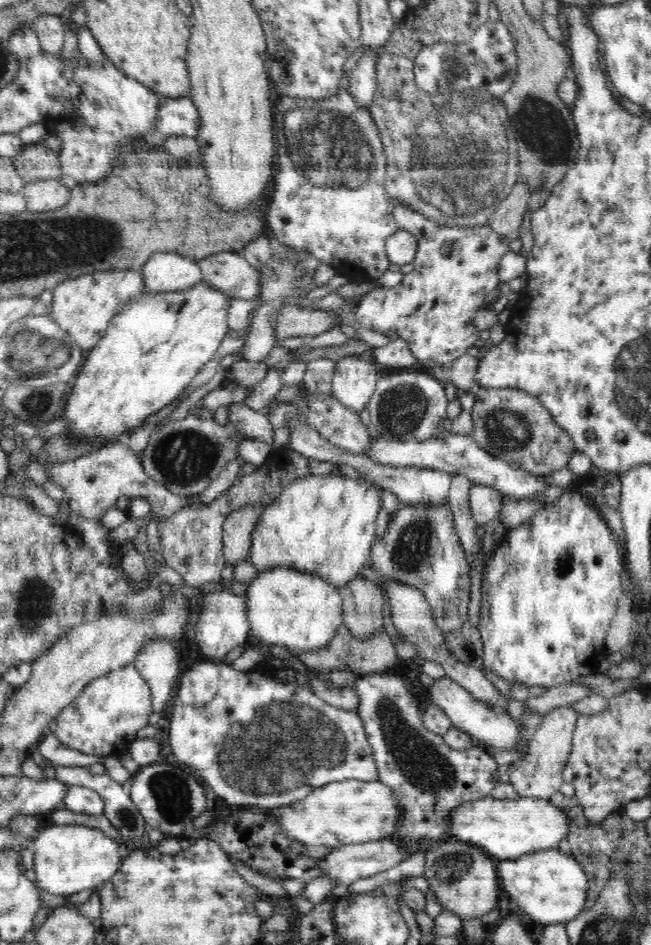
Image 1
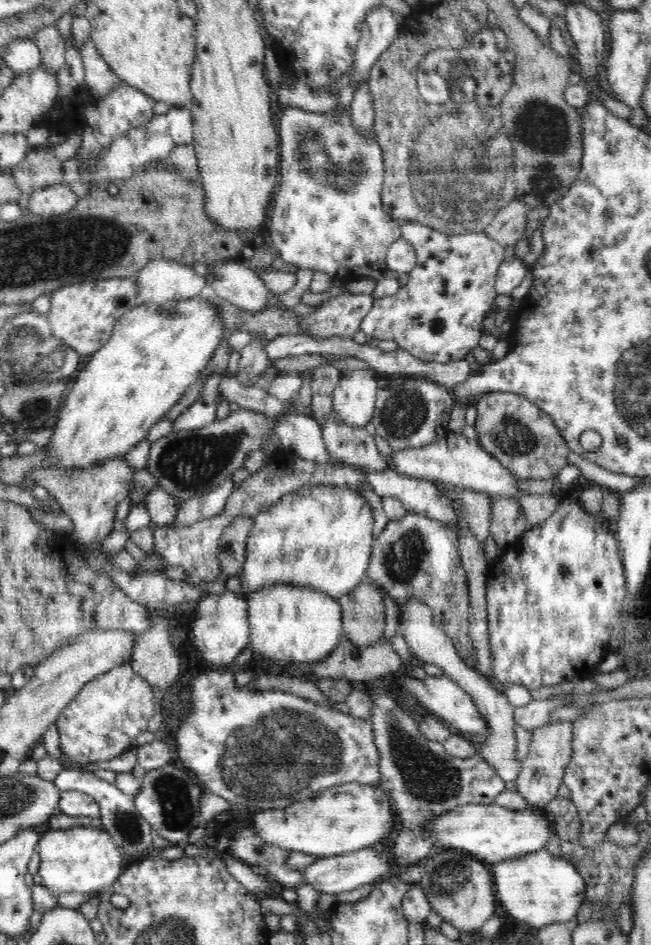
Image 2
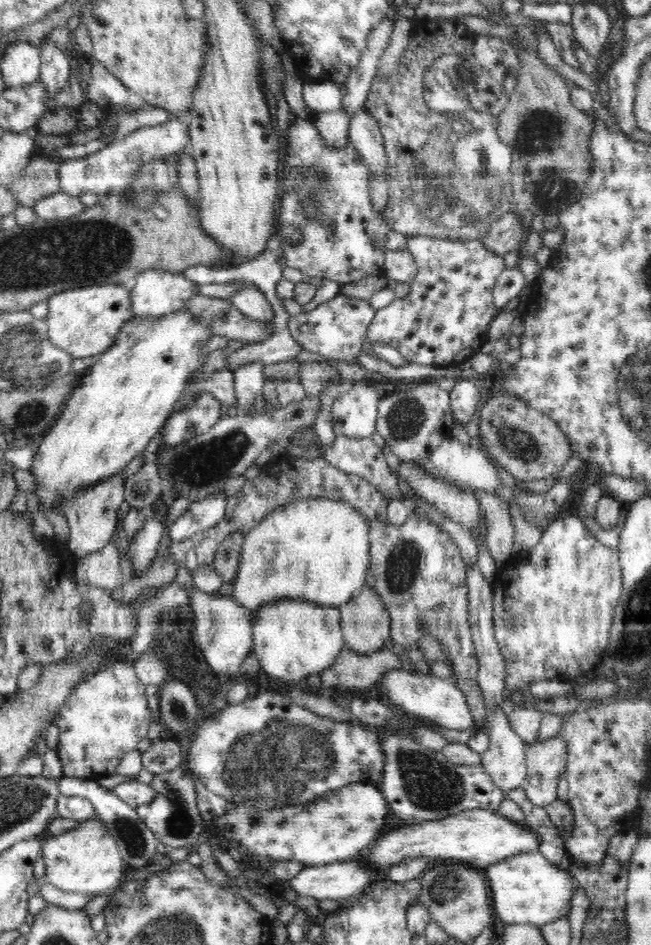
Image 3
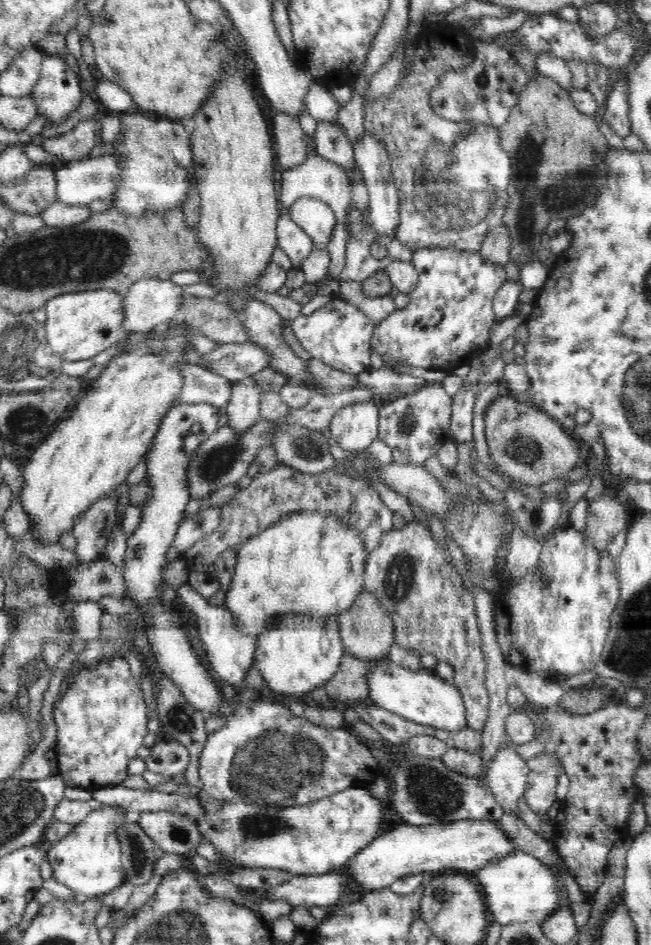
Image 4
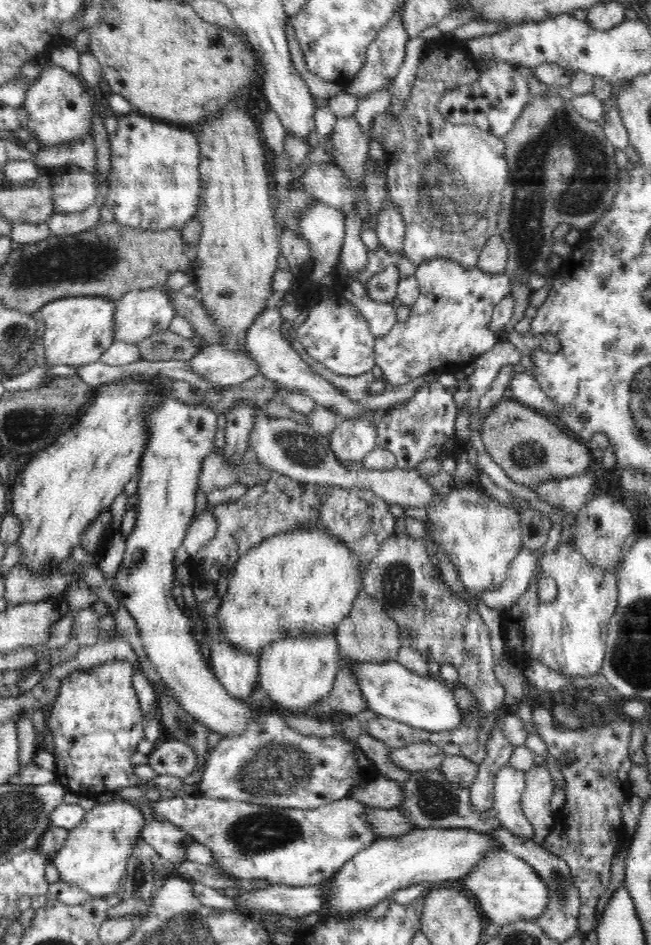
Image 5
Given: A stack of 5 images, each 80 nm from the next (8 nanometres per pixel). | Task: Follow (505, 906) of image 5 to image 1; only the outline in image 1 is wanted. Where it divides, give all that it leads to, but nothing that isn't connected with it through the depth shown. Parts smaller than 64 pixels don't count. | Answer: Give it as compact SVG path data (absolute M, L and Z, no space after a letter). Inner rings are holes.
M556 848L497 861L497 874L506 896L514 900L519 912L529 916L533 923L566 923L578 917L585 908L589 889L586 873L574 857Z

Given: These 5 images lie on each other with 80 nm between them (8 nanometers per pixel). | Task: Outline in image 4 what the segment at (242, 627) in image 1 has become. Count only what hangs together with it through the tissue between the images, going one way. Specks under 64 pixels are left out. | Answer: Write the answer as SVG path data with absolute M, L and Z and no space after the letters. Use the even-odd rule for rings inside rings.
M189 584L179 586L177 596L180 596L182 604L188 604L190 610L197 618L197 628L210 661L210 670L218 680L226 681L228 684L237 686L241 692L246 693L247 689L242 683L246 672L252 663L255 662L255 641L254 637L242 633L233 622L230 609L226 605L220 607L208 603L208 598L199 595Z

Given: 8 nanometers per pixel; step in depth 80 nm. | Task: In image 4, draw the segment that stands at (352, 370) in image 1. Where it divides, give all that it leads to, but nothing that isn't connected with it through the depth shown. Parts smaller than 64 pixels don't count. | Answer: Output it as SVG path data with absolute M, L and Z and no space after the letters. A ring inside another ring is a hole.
M372 399L341 406L331 418L330 437L345 452L368 448L378 438L379 407Z

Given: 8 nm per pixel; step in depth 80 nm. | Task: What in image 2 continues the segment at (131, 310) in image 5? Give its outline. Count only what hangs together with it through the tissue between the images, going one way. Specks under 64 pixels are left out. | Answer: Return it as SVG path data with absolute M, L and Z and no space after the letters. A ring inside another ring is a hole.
M174 259L151 260L140 269L136 278L136 306L154 304L159 309L164 302L188 300L200 296L205 284L205 277L196 273L190 265Z

